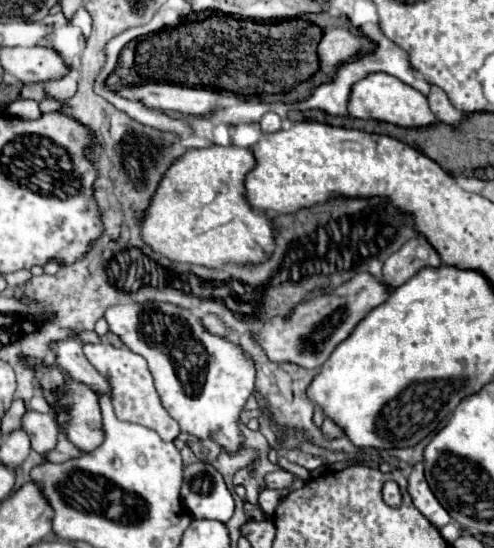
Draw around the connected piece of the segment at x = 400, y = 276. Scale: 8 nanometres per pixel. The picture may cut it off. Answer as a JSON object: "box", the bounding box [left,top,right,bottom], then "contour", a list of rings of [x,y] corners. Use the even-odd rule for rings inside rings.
{"box":[383,234,441,290],"contour":[[[419,234],[403,244],[399,252],[389,256],[383,264],[383,276],[385,284],[393,290],[401,284],[405,284],[413,274],[417,274],[423,266],[441,266],[439,254],[431,248],[431,244]]]}

